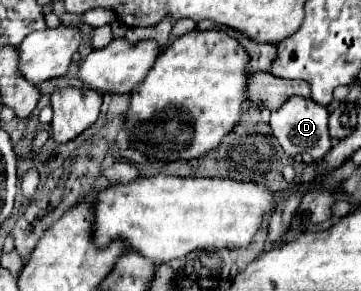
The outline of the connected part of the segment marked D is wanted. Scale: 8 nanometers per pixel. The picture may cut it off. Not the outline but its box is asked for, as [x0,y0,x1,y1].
[271,97,331,161]

